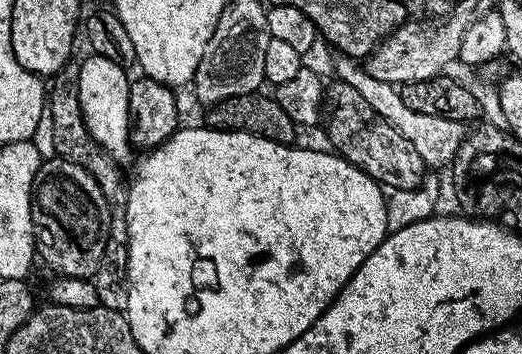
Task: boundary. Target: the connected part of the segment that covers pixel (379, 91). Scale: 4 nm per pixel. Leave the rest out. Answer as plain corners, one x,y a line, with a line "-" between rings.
338,55
336,59
337,61
333,64
334,70
337,71
336,79
343,81
347,86
352,86
362,96
363,102
369,103
371,110
375,110
375,114
379,114
384,120
391,122
391,126
395,130
399,130
399,134
403,134
403,138
407,138
407,142
411,142
411,146
415,146
415,150
419,150
419,158
423,158
426,165
452,165
455,154
467,135
466,129
461,129
464,128
462,121
450,120
448,115
438,114
433,110
422,110
412,103
406,102
394,85
379,82
379,78
371,78
371,74
367,74
364,66
354,60
352,56

